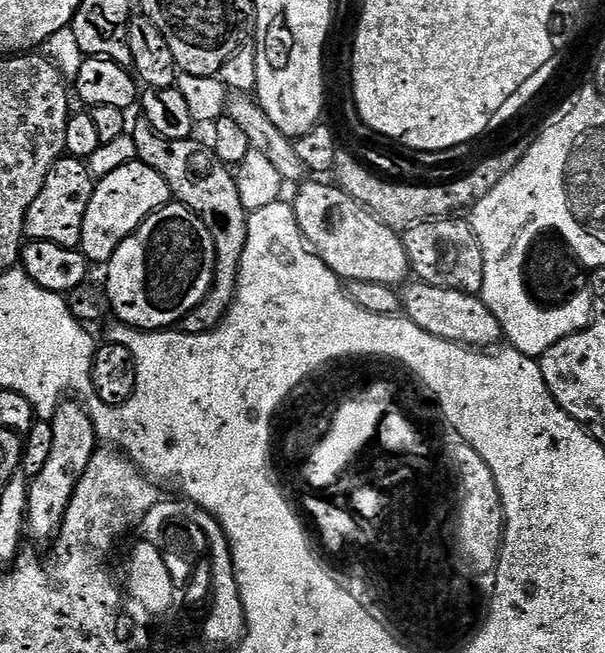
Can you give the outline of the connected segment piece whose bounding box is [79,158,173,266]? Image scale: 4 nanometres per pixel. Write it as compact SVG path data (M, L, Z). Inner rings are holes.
M135 158L129 164L117 163L110 174L96 180L96 189L90 198L90 206L86 206L86 218L82 220L82 238L79 251L93 265L107 265L118 246L130 234L134 234L159 208L165 208L173 199L170 186L158 170L146 166Z

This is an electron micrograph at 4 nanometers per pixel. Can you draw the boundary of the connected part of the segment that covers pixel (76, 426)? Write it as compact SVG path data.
M68 398L56 409L50 423L54 430L54 446L50 448L50 458L39 474L31 477L28 485L27 531L33 532L40 540L51 541L64 525L70 502L80 479L86 474L90 460L98 450L96 424L92 421L91 411L87 407L75 404Z

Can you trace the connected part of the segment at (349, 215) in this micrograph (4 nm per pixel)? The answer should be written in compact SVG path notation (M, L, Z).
M305 179L297 187L301 188L296 192L296 200L293 199L291 201L292 209L300 223L302 234L305 240L308 241L312 251L322 258L322 262L326 262L326 266L330 266L330 270L334 270L334 274L339 276L341 281L381 282L382 285L390 285L392 287L403 285L411 275L411 268L401 233L397 229L383 224L375 214L368 211L363 204L357 202L343 188L335 183L332 183L333 185L323 184L320 180L323 179Z

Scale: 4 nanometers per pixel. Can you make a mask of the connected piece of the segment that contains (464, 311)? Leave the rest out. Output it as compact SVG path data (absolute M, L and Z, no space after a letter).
M419 282L409 283L402 292L402 312L410 322L414 322L414 326L426 330L426 334L434 334L434 338L442 338L469 348L488 350L499 345L502 340L498 318L494 318L483 299L462 290L446 290L442 286Z

